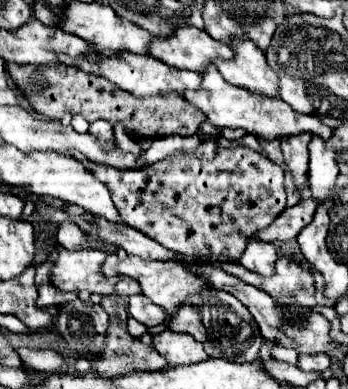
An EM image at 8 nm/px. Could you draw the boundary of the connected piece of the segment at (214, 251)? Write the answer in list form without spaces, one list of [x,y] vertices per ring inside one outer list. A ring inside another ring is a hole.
[[[212,138],[202,140],[194,152],[170,154],[168,158],[150,164],[148,168],[142,170],[108,168],[106,164],[92,164],[92,160],[80,156],[78,152],[72,152],[72,158],[80,160],[84,168],[92,172],[92,176],[108,184],[108,190],[112,192],[112,200],[116,200],[116,208],[124,224],[144,232],[164,248],[180,252],[184,256],[196,256],[208,260],[226,256],[230,260],[240,260],[248,244],[248,238],[254,232],[272,224],[272,220],[286,208],[284,168],[244,144],[238,144],[234,148],[222,148]]]

